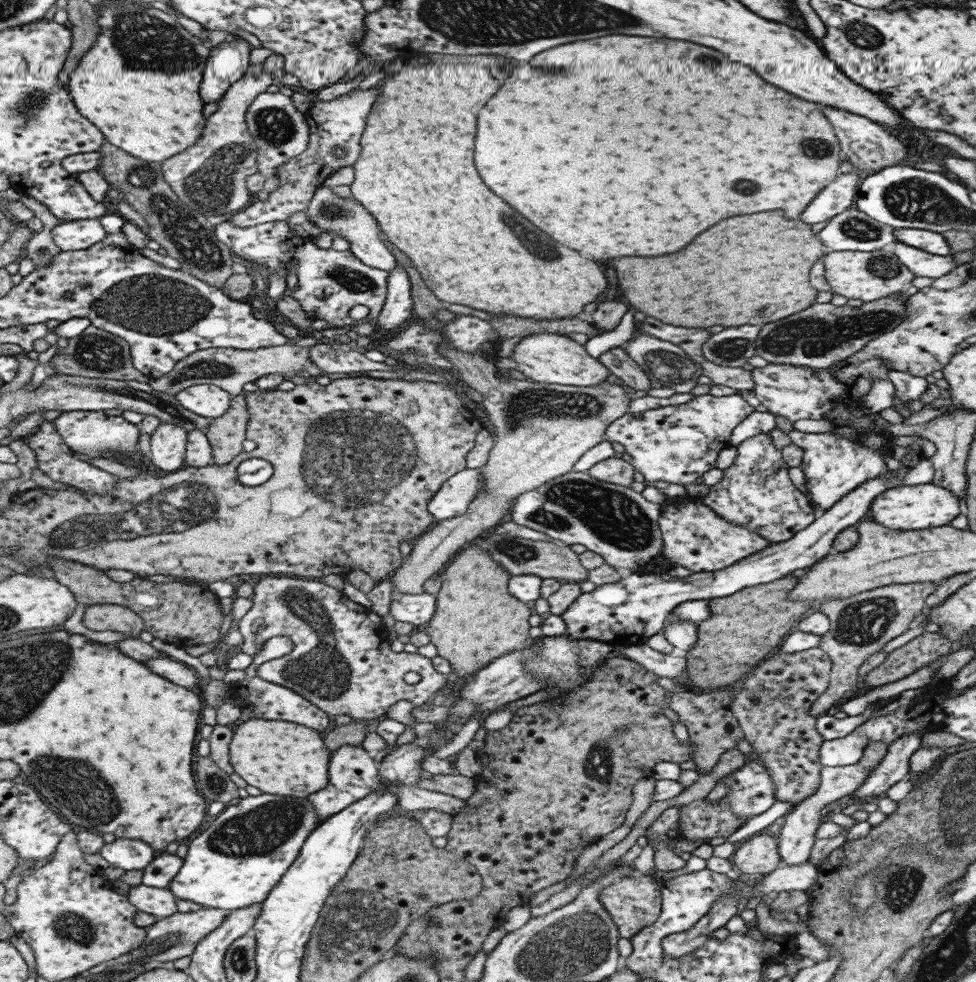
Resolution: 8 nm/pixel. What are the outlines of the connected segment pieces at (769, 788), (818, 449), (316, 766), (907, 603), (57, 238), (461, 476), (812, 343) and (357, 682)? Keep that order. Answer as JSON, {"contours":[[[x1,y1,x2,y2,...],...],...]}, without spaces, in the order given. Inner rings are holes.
{"contours":[[[752,755,745,759,743,766,723,776,722,780,728,791,723,798,715,801,715,804,730,806,734,816,738,820,744,820,744,823,766,811,775,801,775,784,761,760]],[[791,428,788,436,791,443,803,450,799,469,803,472,808,502,816,515,831,508,832,504,857,488,857,485,884,474,890,467,887,458,890,448,888,437,881,436,876,431,851,438,835,435,833,430,803,433]],[[247,720,233,732,229,762,237,776,265,794,305,798,327,785,329,750,323,744,322,734,319,736,319,732,305,726,279,720]],[[921,582,921,584,907,585,893,584,865,592,861,591,859,594,842,598,842,600,831,598,829,601,820,604,817,611,821,611,821,613,827,617,829,628,825,634,822,634,819,637,818,647,828,654,829,660,831,661,831,667,827,688,817,696,814,703,811,703,809,710,807,710,809,716,817,717,823,713,825,714,826,709,828,709,835,701,839,700,844,692,856,689,858,681,860,680,857,675,857,669,863,664,865,658,881,650,882,646,892,638,895,638,895,636,903,634,903,632,907,630,909,622,915,622,915,618,920,616,921,611,923,611,925,607,927,596,933,592,933,589,937,588,937,585,937,582]],[[94,218,59,223,50,233,53,244,61,251,89,248,106,235,98,219]],[[465,468,439,486,439,490,427,501,427,512,437,521,461,515,469,501,481,491,481,485,480,470]],[[911,290,889,294,859,307,813,303,773,323,765,324,753,342,753,354,768,364,787,364,809,369,828,369,863,348,867,342,890,332,905,315,905,299]],[[272,575,267,576,263,579,260,579,253,586,253,594,250,598,252,606,250,610,245,613,241,620,237,623,237,629,240,632,243,642,239,645,239,650,243,652,243,654,249,654,249,656,253,656,255,653,261,651,261,645,265,645,265,641,269,640,269,638,274,636,287,637,293,644,293,648,286,655,280,656,279,658,273,658,273,660,267,660,267,662,263,662,257,667,257,676,262,678,263,680,267,680,269,682,273,682,275,684,279,684,279,686,283,686,283,688,288,688,289,690,293,690,295,694,299,694,299,696,303,696,305,700,308,700,313,704,313,706,317,706,319,710,325,712,329,718,333,718,335,714,347,714,353,719,371,719,381,714,385,714,387,712,387,708,392,704,395,704,397,700,408,700,413,703,413,706,426,704,427,698,433,693,438,694,440,692,441,686,443,686,446,682,445,676,443,674,434,670,431,664,431,658,426,658,417,653,413,654,397,654,389,649,390,640,387,637,388,628,384,626,382,623,382,617,375,613,372,613,368,604,366,603,353,603,349,597,346,597,341,590,335,589,331,587,331,585,327,585,317,579,306,579,301,577,293,577,288,575],[405,672,417,672,419,674,420,679,415,684,405,684,403,680,403,675]]]}

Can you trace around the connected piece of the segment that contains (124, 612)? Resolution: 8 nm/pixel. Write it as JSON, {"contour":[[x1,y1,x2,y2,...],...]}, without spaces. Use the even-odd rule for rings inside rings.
{"contour":[[118,605,85,606,81,623,89,630,111,630,125,633,131,638,138,638,144,630,144,623,132,610]]}

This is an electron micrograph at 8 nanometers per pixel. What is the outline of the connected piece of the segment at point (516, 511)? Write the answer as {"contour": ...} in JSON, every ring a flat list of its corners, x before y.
{"contour":[[572,471,519,494,509,518,519,526,541,532,567,546,582,544,618,572,640,572,663,547,656,524,660,507,660,504,647,502,641,493,630,487,601,482,588,476,587,472]]}

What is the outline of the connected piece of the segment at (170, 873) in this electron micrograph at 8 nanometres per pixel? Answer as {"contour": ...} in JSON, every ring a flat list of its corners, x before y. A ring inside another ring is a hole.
{"contour":[[158,852,150,864,143,868,141,885,153,888,167,888,169,882,180,870,183,860,176,854]]}

